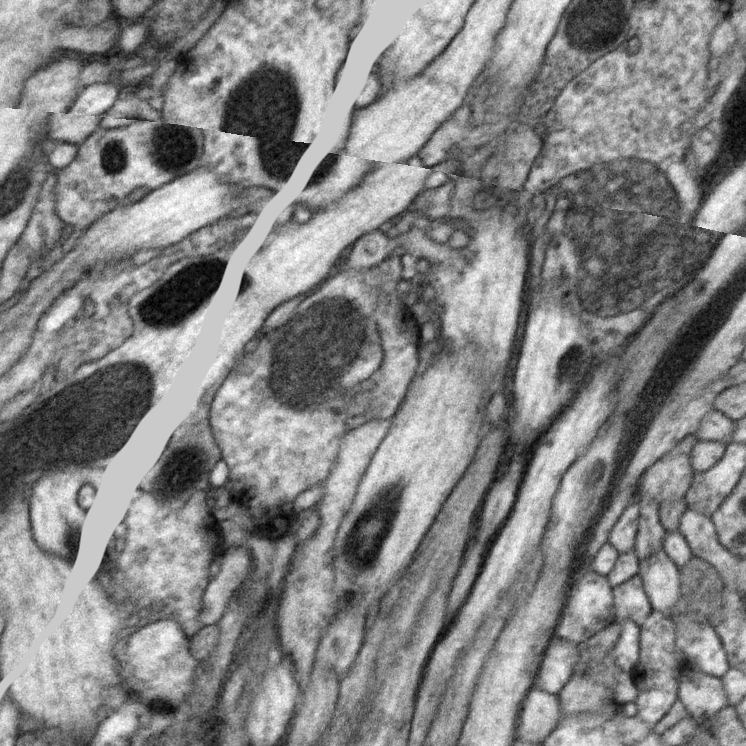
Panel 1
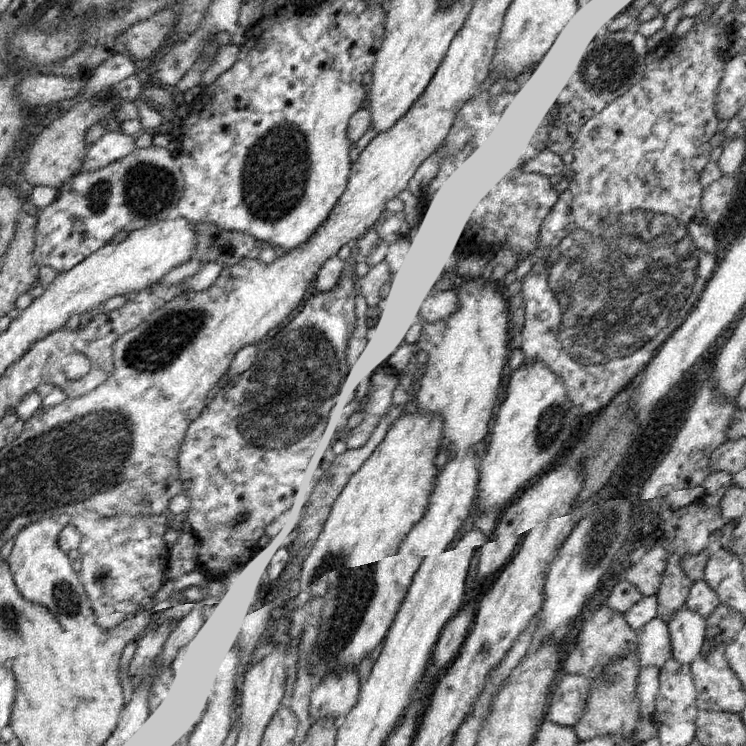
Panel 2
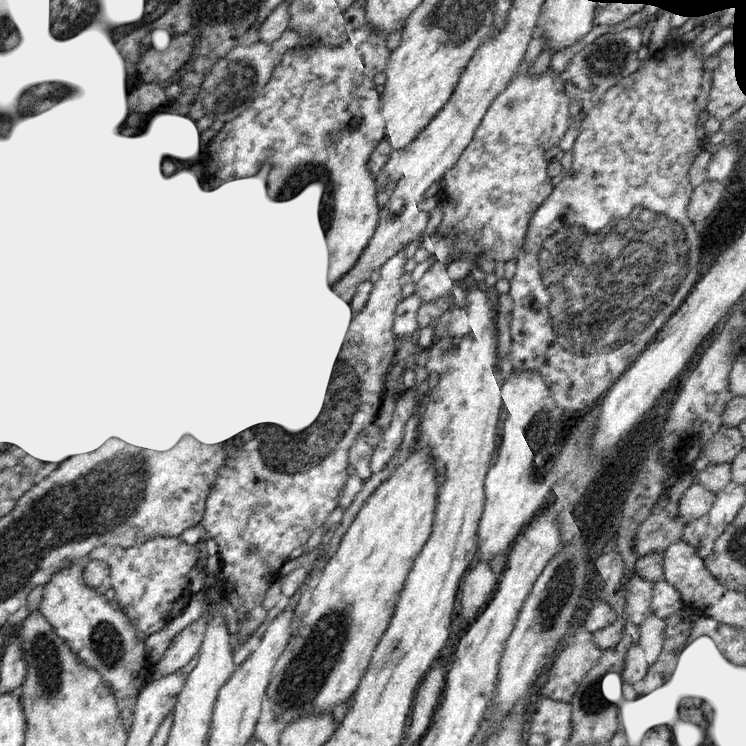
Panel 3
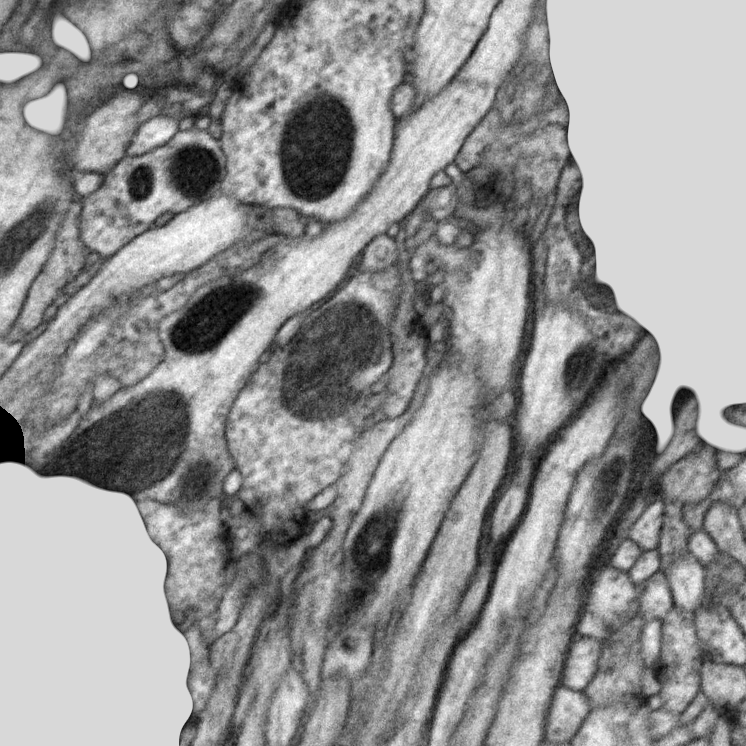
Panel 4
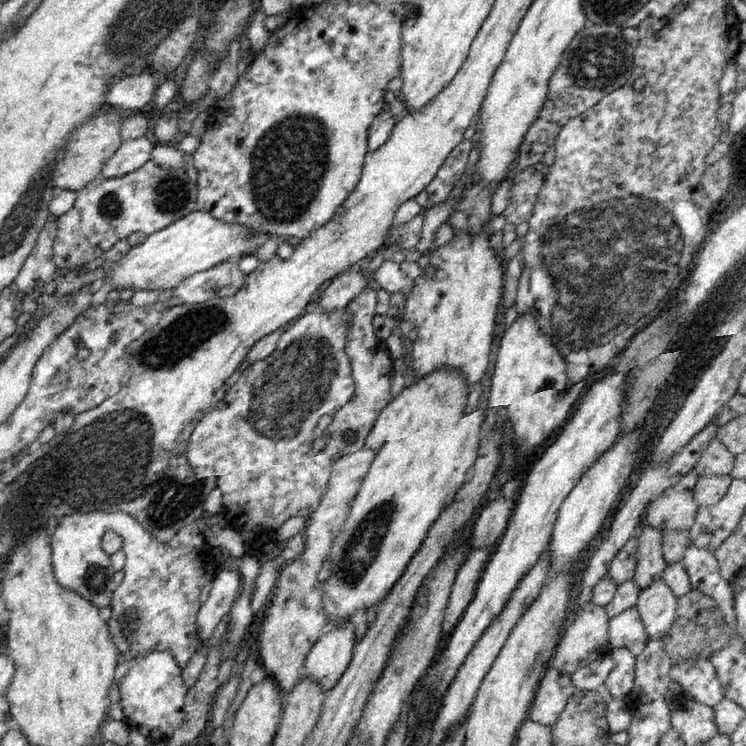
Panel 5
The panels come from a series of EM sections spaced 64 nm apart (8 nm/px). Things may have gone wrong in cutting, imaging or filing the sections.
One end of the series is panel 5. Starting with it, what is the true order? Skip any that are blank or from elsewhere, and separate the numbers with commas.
5, 1, 4, 2, 3

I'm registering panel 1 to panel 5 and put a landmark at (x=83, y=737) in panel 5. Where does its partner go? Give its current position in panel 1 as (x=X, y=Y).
(x=77, y=702)

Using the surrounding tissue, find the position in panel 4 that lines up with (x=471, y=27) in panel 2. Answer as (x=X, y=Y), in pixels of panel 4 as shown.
(x=512, y=0)

